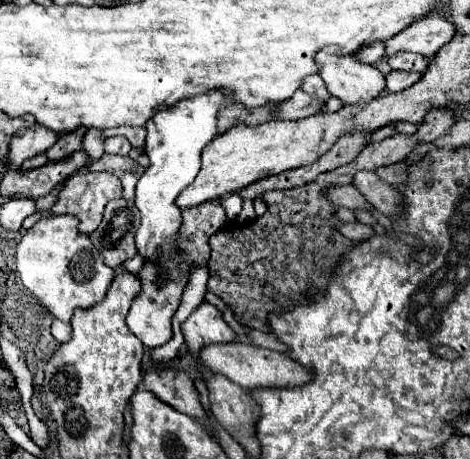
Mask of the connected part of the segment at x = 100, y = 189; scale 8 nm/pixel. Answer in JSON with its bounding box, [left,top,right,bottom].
[45,171,121,235]

